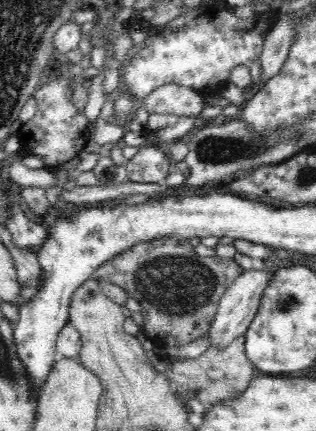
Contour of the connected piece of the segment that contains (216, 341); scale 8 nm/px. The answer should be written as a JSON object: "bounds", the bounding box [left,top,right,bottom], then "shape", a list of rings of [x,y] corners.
{"bounds":[207,264,272,348],"shape":[[[259,264],[255,268],[244,272],[242,276],[238,276],[227,288],[220,299],[214,320],[212,320],[212,325],[207,333],[211,339],[210,347],[224,348],[237,337],[245,335],[256,316],[256,312],[258,312],[262,294],[272,276],[271,270]]]}

